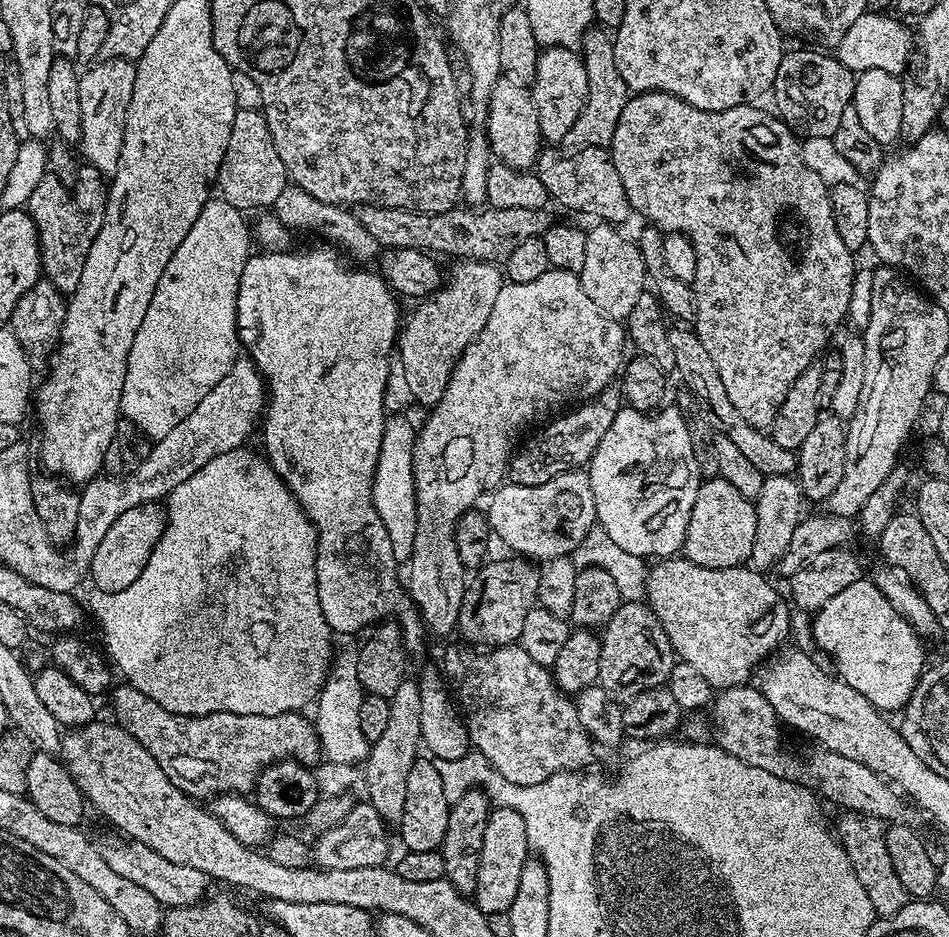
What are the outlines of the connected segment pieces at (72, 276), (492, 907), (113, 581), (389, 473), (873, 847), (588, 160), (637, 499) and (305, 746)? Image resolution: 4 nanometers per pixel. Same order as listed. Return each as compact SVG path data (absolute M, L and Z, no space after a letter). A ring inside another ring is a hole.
M84 162L81 163L81 165L81 168L78 169L77 167L74 172L74 179L76 178L76 181L74 181L73 184L70 184L70 199L68 202L68 210L64 214L64 227L61 228L60 231L52 233L51 236L40 237L40 263L42 265L43 275L59 290L59 292L65 294L73 292L78 286L78 278L82 278L82 266L86 266L86 254L90 254L90 246L94 246L94 238L98 238L98 230L102 230L102 222L104 221L104 215L106 214L106 202L108 201L108 184L106 183L105 177L92 164Z
M507 806L493 807L488 813L486 838L482 838L482 854L478 862L478 882L474 893L474 902L484 915L508 912L518 893L522 868L530 859L530 841L526 834L526 822L522 814Z
M159 503L130 506L126 514L114 521L114 526L106 530L106 538L99 542L94 551L90 580L96 583L97 593L119 594L125 592L131 584L138 582L138 574L146 570L146 562L150 562L150 554L154 554L154 546L158 546L161 537L160 529L166 526L167 515Z
M389 417L385 421L382 448L379 451L378 466L375 467L372 487L375 509L380 511L384 519L389 555L394 562L409 562L408 555L413 551L416 534L417 522L412 512L412 500L415 499L412 445L415 443L415 433L415 427L412 428L410 423Z
M856 814L849 815L848 818L849 820L844 820L840 824L838 839L844 847L844 853L850 858L854 874L858 874L858 882L862 882L870 898L873 913L877 917L899 917L910 902L910 897L906 886L902 886L897 872L894 871L894 862L890 862L890 854L886 850L885 821L879 820L878 817Z
M552 146L545 147L537 155L534 171L544 172L542 186L546 186L547 191L552 188L549 196L556 192L553 201L560 196L555 203L561 209L572 204L569 213L593 216L593 221L613 226L623 225L623 220L630 213L630 205L618 172L614 170L609 149L604 146L584 146L571 155L568 160L560 160L560 164L552 164Z
M627 406L617 407L610 430L606 430L586 468L590 490L594 490L597 525L604 528L608 542L635 558L672 558L683 549L686 526L690 526L690 510L694 510L694 498L698 498L702 483L702 473L694 458L693 433L688 432L683 414L668 407L661 407L655 414L645 414Z
M120 682L111 689L112 712L115 723L128 731L134 739L162 766L162 770L172 779L181 792L189 797L196 797L198 792L211 794L244 794L253 787L261 769L278 760L291 758L300 763L311 765L312 758L317 757L318 741L313 721L299 716L295 710L289 710L277 716L255 716L254 714L230 714L229 712L211 712L205 716L179 716L167 712L154 698L146 698L142 690L127 682Z

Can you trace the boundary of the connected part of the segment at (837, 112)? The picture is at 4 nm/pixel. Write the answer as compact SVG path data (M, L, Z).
M788 50L778 66L774 89L775 111L801 137L833 137L842 119L842 112L851 105L856 76L848 68L829 60L823 60L812 52Z

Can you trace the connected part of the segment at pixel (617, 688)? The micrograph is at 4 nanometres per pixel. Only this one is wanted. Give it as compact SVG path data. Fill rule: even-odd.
M624 602L619 610L610 618L610 622L604 625L600 641L600 675L598 684L609 696L620 702L627 702L650 690L662 688L667 685L672 676L672 667L678 662L678 657L672 651L672 643L666 634L666 630L658 622L658 618L652 613L652 609L644 602Z

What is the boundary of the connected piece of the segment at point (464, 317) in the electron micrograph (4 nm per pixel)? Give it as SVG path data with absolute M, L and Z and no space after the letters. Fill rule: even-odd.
M469 261L455 266L456 273L452 282L436 295L425 299L416 313L407 319L406 325L398 336L398 364L404 367L404 384L408 392L420 404L433 406L439 402L448 384L452 381L452 372L456 369L461 356L467 348L482 334L486 326L487 311L456 312L463 304L492 305L498 298L502 283L502 272L495 263Z

